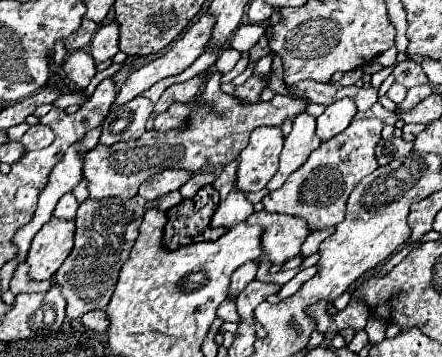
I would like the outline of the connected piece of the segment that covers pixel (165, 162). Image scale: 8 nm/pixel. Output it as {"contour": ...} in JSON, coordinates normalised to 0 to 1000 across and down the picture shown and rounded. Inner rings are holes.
{"contour":[[[480,207],[457,263],[425,286],[425,303],[430,325],[421,359],[412,364],[335,364],[312,392],[262,398],[262,409],[222,403],[213,420],[204,420],[190,448],[190,499],[199,504],[204,555],[231,560],[244,549],[271,549],[276,560],[290,560],[308,549],[312,521],[326,504],[376,471],[412,471],[425,482],[502,471],[538,443],[575,359],[633,353],[647,325],[670,331],[692,303],[692,286],[656,269],[620,269],[611,286],[579,286],[561,297],[520,263],[507,263],[498,246],[498,207]]]}

